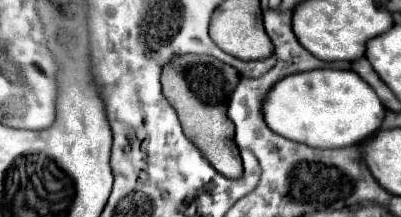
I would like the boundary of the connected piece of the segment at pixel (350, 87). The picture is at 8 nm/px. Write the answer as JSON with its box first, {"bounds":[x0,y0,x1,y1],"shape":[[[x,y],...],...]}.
{"bounds":[263,69,385,149],"shape":[[[315,69],[315,71],[293,73],[283,81],[277,81],[273,89],[267,93],[263,103],[263,119],[269,129],[279,133],[281,137],[305,143],[309,147],[319,147],[319,149],[357,145],[369,139],[381,127],[383,117],[385,117],[385,107],[377,99],[377,93],[359,75],[341,69]]]}

